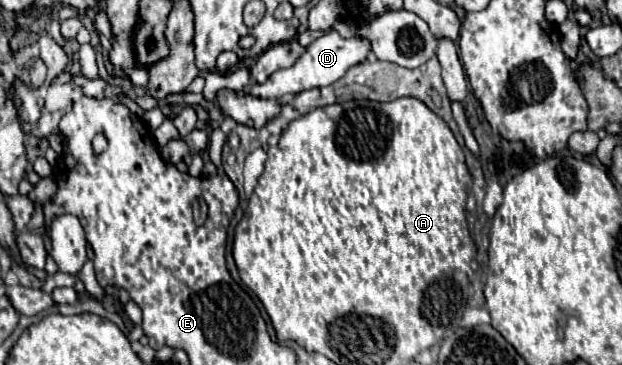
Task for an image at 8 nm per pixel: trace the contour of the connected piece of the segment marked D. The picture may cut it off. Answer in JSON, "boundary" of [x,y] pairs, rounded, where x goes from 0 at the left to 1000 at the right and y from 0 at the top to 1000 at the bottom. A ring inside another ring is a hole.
{"boundary":[[[534,77],[531,88],[521,88],[514,104],[508,104],[492,137],[489,148],[479,159],[476,175],[469,175],[466,186],[447,192],[444,203],[437,203],[437,214],[431,214],[431,225],[418,230],[418,236],[405,236],[402,258],[418,263],[418,268],[453,268],[460,258],[476,258],[482,247],[498,247],[498,241],[511,241],[511,236],[531,236],[537,230],[543,214],[553,208],[553,197],[582,170],[585,153],[592,148],[595,126],[588,104],[563,104],[553,110],[547,104],[547,93]]]}

